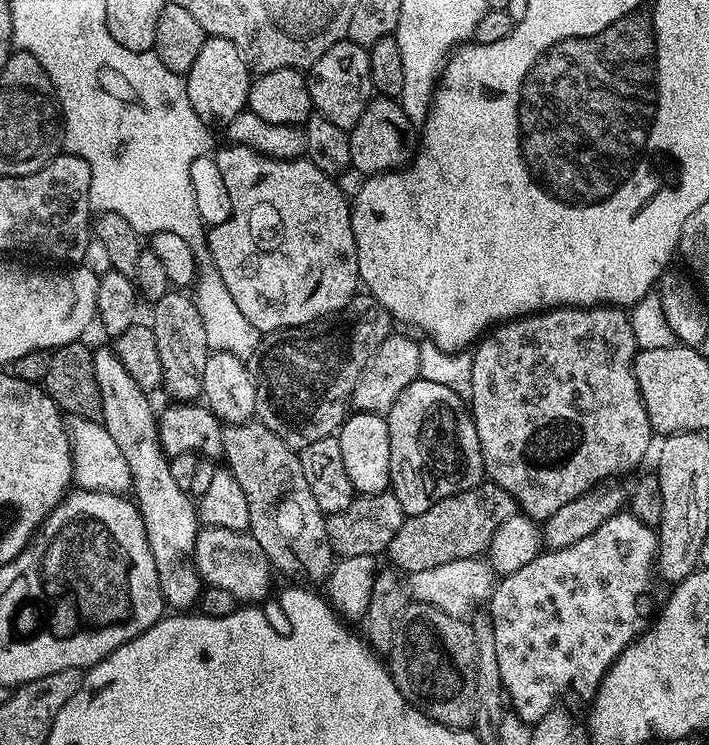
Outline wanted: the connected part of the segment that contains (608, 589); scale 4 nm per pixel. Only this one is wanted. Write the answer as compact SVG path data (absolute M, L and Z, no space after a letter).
M622 510L614 518L602 522L594 534L586 534L582 542L574 542L574 546L565 548L553 548L541 551L534 558L534 562L526 562L522 570L514 570L514 574L500 576L495 588L492 589L492 599L486 605L487 615L494 626L494 654L498 654L498 674L500 685L504 687L504 694L511 711L529 726L535 726L547 712L557 707L560 695L567 688L573 688L580 696L592 698L596 694L596 688L604 681L604 675L610 670L610 666L624 650L647 632L658 612L658 600L652 597L652 572L657 571L656 557L658 555L658 532L655 527L644 524L628 510Z

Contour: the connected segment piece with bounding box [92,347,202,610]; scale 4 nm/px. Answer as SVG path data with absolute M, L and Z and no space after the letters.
M111 347L108 348L96 348L93 351L92 357L94 358L94 378L98 378L98 390L102 394L102 414L100 420L104 425L104 429L110 434L110 438L114 438L114 443L118 445L118 450L122 450L122 454L126 458L126 462L130 466L130 474L132 475L132 487L131 493L134 495L134 503L137 508L140 509L140 517L144 519L144 529L146 530L146 538L150 544L150 554L154 554L154 566L158 570L158 582L162 586L162 594L164 595L164 603L169 609L172 610L188 610L188 608L197 603L200 599L200 593L202 591L202 581L200 579L200 573L196 570L196 533L198 531L198 508L194 503L193 497L189 493L182 491L182 489L174 483L174 477L170 474L170 466L168 465L169 457L165 455L163 448L160 446L160 429L158 427L158 416L154 411L152 413L152 404L150 401L149 393L142 390L142 386L138 386L138 382L134 382L134 378L130 378L130 373L127 372L126 366L122 366L122 362L118 362L115 351Z

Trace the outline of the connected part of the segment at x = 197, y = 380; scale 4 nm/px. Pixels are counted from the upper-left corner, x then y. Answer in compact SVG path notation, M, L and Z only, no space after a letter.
M169 290L151 308L150 327L154 342L158 342L158 358L162 358L163 391L168 391L176 402L199 401L202 396L202 370L210 349L206 342L206 326L202 326L202 314L195 299L183 291Z

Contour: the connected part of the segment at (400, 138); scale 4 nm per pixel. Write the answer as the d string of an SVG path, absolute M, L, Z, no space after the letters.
M377 95L366 106L366 110L362 110L362 118L358 118L356 125L348 132L348 141L352 168L360 171L361 177L367 178L378 176L383 172L394 172L397 168L403 168L409 163L418 148L418 132L410 122L406 110L402 110L399 99Z

